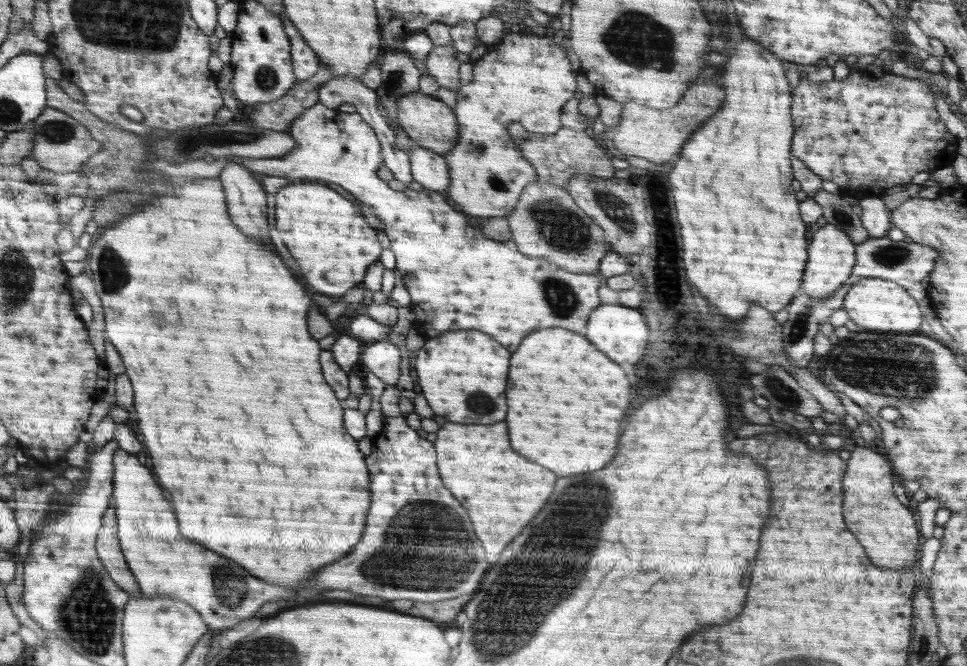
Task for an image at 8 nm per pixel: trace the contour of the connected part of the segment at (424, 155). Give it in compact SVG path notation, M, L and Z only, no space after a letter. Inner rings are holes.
M415 143L406 154L409 156L413 180L437 193L447 191L451 186L452 176L448 160L443 155Z

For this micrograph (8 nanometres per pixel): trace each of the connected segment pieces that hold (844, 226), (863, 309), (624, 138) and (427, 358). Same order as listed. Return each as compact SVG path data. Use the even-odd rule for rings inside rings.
M821 188L816 191L813 200L822 206L823 222L842 230L856 245L870 238L862 227L860 216L854 212L853 206L846 202L843 193L835 195Z
M861 278L855 282L845 296L843 308L849 314L849 319L860 328L855 333L864 330L896 330L896 332L916 332L922 324L922 314L914 298L904 290L902 285L891 280L880 278Z
M698 80L692 84L692 92L684 96L684 104L676 104L676 108L658 110L642 106L638 101L628 101L622 104L620 123L614 129L605 129L604 134L624 155L640 156L649 162L668 162L682 150L684 142L720 110L724 96L720 86Z
M478 330L446 332L430 338L416 358L418 384L430 408L448 422L460 424L496 424L506 418L508 366L510 352Z

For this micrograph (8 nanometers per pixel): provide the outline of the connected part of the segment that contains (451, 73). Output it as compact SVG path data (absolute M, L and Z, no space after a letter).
M434 46L426 61L426 73L433 76L439 86L457 92L461 87L458 70L460 61L456 59L454 47Z

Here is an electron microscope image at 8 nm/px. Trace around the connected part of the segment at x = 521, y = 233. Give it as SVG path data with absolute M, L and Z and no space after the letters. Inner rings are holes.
M546 182L530 183L521 194L516 209L506 217L508 230L512 232L512 240L517 244L525 255L529 257L545 258L558 268L564 268L568 272L587 273L599 271L600 264L608 251L612 250L611 245L606 241L606 234L603 229L595 223L579 205L575 204L574 198L566 188L548 184Z

